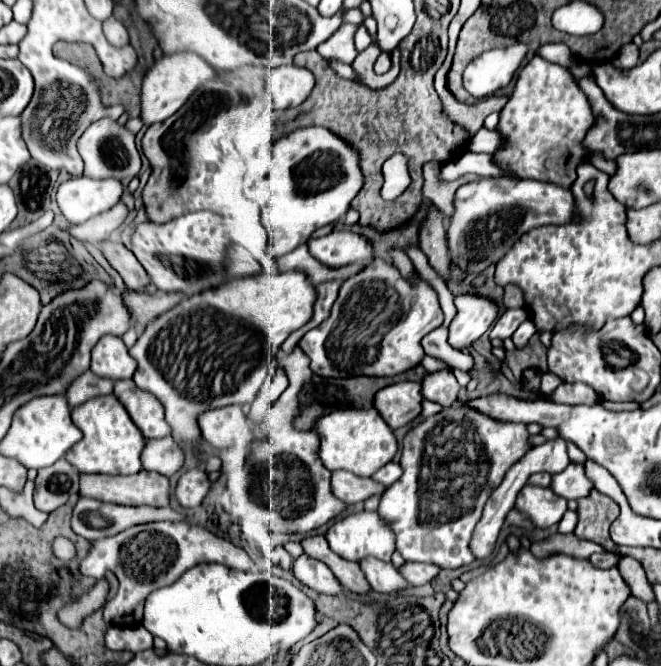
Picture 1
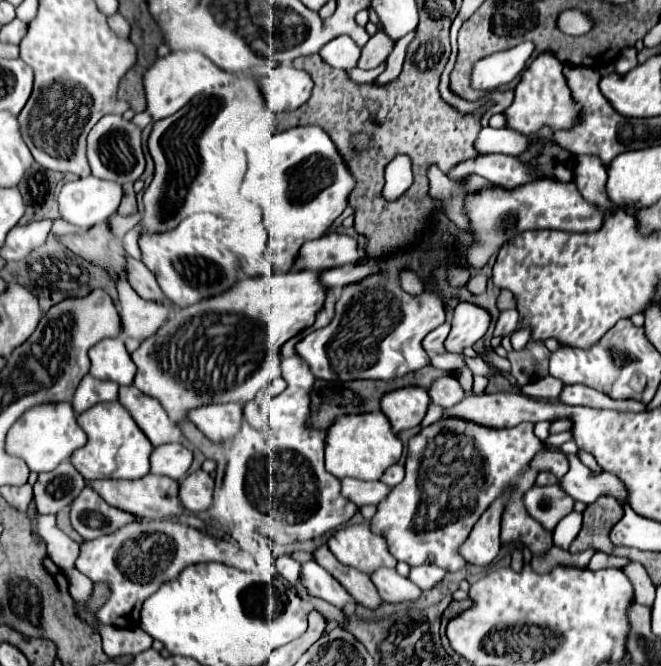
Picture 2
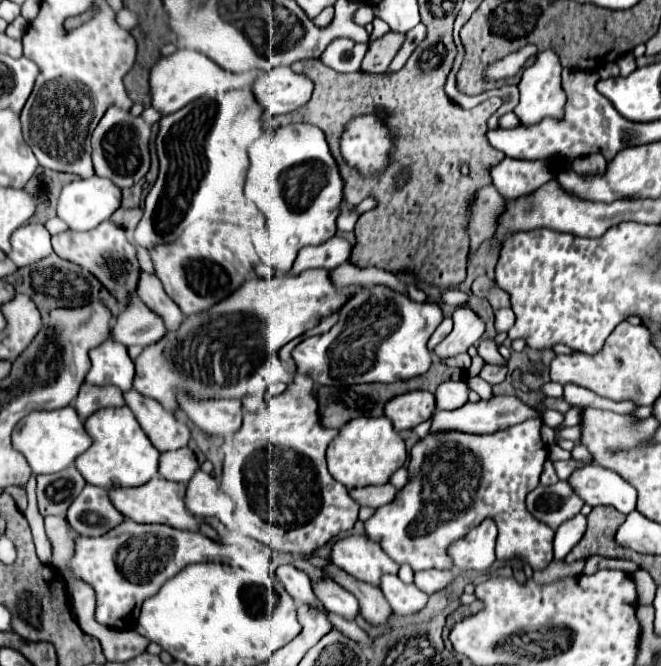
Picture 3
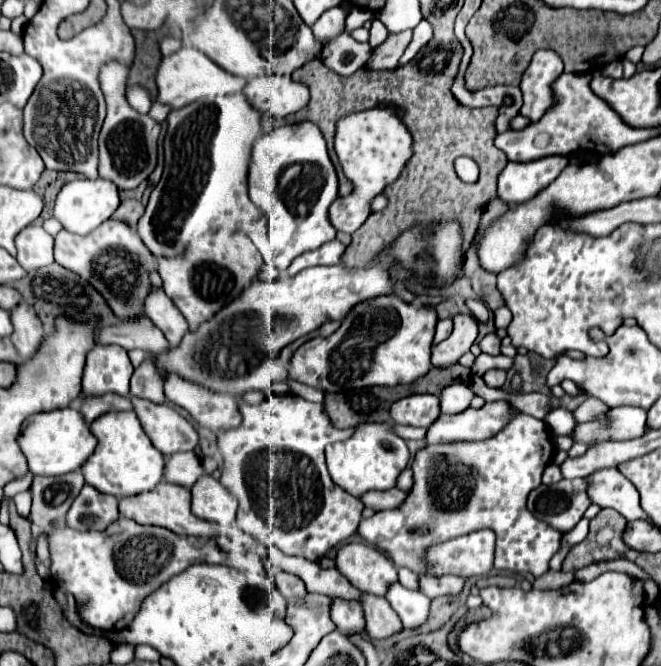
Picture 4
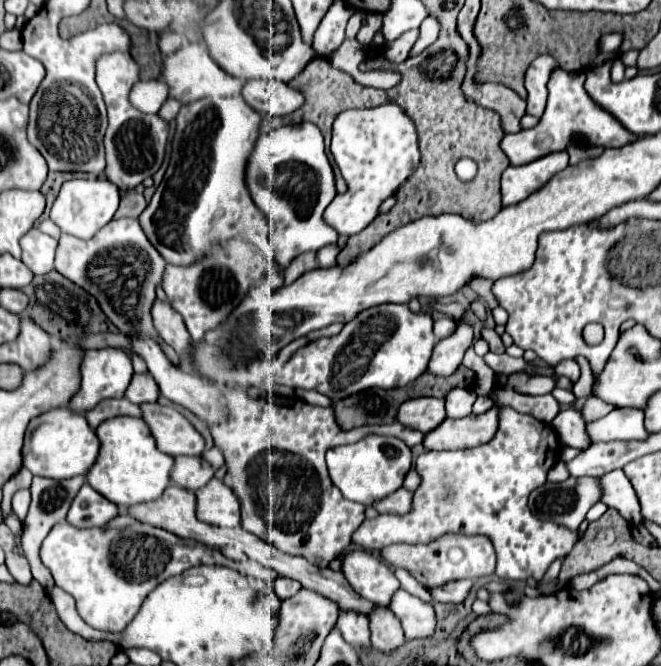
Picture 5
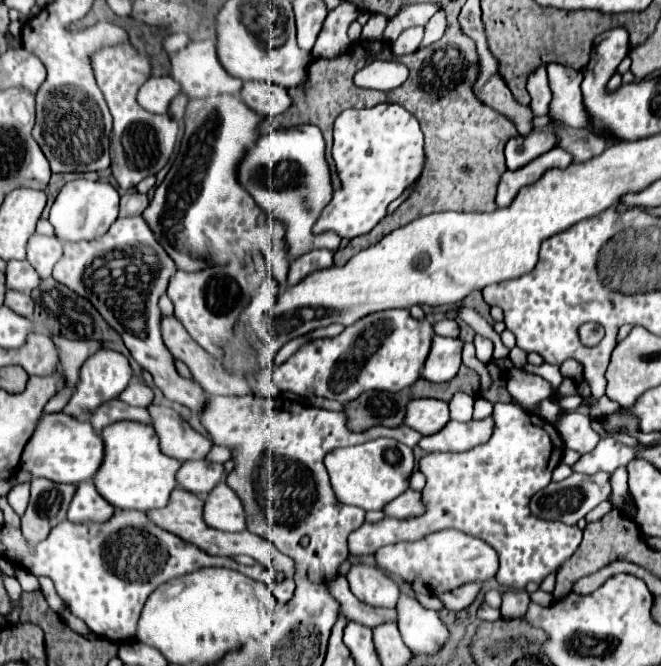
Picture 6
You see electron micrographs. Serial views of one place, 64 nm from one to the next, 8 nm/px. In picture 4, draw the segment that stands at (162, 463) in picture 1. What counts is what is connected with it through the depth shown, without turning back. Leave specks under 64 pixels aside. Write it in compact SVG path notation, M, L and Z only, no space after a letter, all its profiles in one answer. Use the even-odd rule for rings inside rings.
M178 452L170 456L166 466L166 482L192 488L206 474L200 458L194 452Z

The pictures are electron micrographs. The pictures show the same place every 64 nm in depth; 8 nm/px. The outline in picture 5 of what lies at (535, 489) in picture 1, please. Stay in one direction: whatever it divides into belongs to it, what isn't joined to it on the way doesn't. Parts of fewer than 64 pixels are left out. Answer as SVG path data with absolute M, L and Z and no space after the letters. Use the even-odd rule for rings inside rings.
M570 476L570 478L564 480L564 482L558 482L558 484L546 482L544 486L536 488L536 490L530 494L528 508L530 508L532 514L538 516L540 520L552 520L552 522L558 522L558 524L568 526L570 530L576 530L576 528L580 526L580 522L584 520L586 512L588 512L600 498L602 498L602 486L600 486L600 480L598 480L598 478L574 478L574 476Z

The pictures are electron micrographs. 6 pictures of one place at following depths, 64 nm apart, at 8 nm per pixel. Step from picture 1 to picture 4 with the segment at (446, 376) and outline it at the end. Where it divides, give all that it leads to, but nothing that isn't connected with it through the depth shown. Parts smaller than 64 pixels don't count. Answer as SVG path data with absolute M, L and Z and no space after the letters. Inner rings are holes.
M454 384L454 386L446 386L446 390L442 390L440 394L440 408L442 414L460 414L466 408L470 408L470 402L476 394L472 392L470 386L464 384Z

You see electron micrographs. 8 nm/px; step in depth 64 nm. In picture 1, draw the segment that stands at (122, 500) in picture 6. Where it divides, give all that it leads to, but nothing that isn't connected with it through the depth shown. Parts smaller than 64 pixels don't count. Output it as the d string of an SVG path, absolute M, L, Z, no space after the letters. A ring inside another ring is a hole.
M94 398L94 402L86 402L82 410L72 410L74 424L82 430L84 438L78 446L68 450L66 460L82 474L110 474L110 476L128 476L138 474L142 470L142 450L146 446L146 438L138 430L138 426L128 416L126 408L118 402L118 398Z

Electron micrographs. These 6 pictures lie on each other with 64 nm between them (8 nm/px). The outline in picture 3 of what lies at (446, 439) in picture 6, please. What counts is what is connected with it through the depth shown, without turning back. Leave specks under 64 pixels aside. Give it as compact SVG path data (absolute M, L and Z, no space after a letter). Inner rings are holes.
M494 396L490 400L480 400L476 404L466 402L466 406L462 406L460 410L452 410L452 412L438 410L432 418L430 434L438 434L438 432L464 432L464 434L478 434L478 436L494 434L498 430L504 430L508 426L522 422L524 418L538 418L538 416L540 416L540 412L526 406L524 402L520 402L514 396Z

